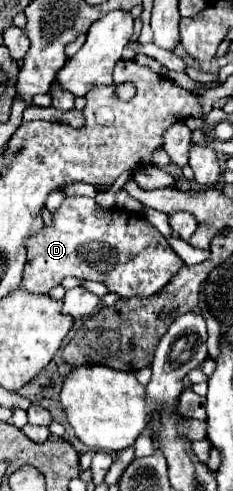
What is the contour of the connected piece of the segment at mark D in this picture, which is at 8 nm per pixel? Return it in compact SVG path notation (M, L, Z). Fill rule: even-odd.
M66 197L52 213L52 225L42 227L26 241L22 287L30 293L48 293L64 277L102 281L120 297L150 297L158 293L184 265L168 241L138 213L100 209L94 199Z

